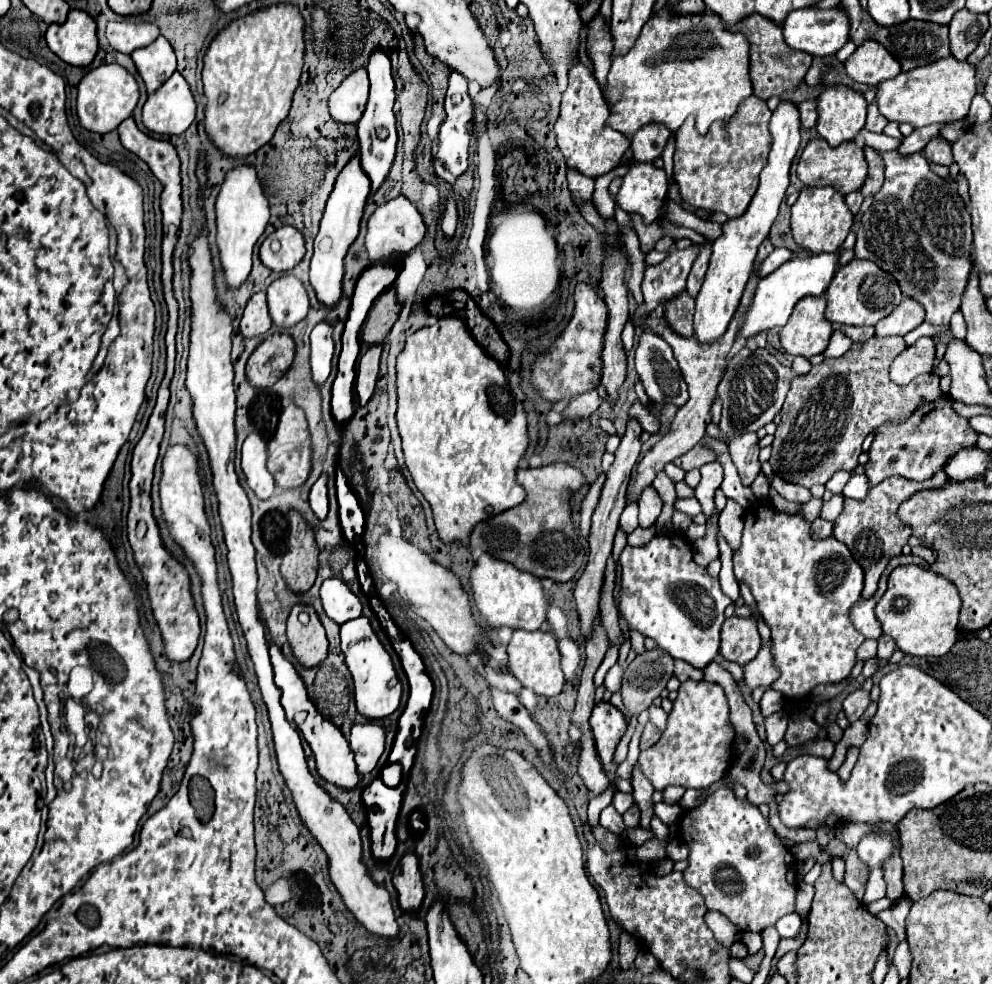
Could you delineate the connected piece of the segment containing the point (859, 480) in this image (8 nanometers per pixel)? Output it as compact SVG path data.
M854 475L846 487L844 487L844 495L850 497L850 499L866 499L868 491L870 491L870 483L866 479L866 475Z

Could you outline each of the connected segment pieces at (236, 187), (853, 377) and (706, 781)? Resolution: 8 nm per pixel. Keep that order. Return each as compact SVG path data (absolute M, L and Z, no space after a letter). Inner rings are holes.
M238 167L226 175L226 181L220 189L218 201L216 201L216 245L220 251L220 263L226 287L238 289L250 275L252 269L252 249L258 237L264 233L264 227L270 219L268 201L264 197L264 191L260 187L260 181L256 177L254 167Z
M872 337L866 343L860 343L858 349L850 349L838 359L824 359L820 365L814 365L810 373L796 375L792 379L792 387L780 411L780 425L774 433L772 457L770 465L782 479L790 483L800 483L804 487L812 487L816 483L826 483L836 471L854 471L858 467L858 455L862 453L862 443L870 431L886 423L902 423L908 419L918 407L934 403L944 393L940 391L940 379L932 375L920 375L916 385L900 387L890 381L888 369L896 355L906 349L902 337Z
M686 679L678 689L660 741L640 751L638 767L654 791L662 791L668 785L706 789L728 773L734 757L734 739L736 735L728 719L728 701L722 687L708 681Z

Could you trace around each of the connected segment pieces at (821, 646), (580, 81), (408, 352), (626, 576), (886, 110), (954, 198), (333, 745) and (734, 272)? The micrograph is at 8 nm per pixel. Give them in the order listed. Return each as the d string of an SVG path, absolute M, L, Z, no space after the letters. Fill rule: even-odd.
M756 501L748 507L742 545L734 551L732 563L736 579L752 589L758 613L772 631L770 653L772 663L780 671L772 689L784 693L786 699L800 699L810 695L812 687L820 683L844 681L856 663L856 649L864 641L864 635L848 619L848 611L864 587L864 571L854 561L850 549L836 537L814 537L810 533L810 521L804 519L802 511L786 513L772 507L770 501Z
M572 55L572 69L568 73L568 89L564 91L562 111L554 125L558 147L562 149L568 167L576 167L586 177L596 179L618 165L624 151L630 147L630 139L614 129L606 129L608 117L610 117L610 111L594 75L578 59L578 55Z
M456 315L440 317L434 325L418 329L406 339L406 345L396 359L396 421L402 437L406 467L418 491L430 503L436 529L444 543L454 539L462 541L470 535L478 521L524 501L524 489L516 483L516 469L528 447L526 415L518 409L514 409L508 417L494 411L490 391L506 383L506 377L502 375L502 367L472 339L466 323Z
M674 531L670 535L654 535L652 541L642 547L626 545L620 555L620 565L622 589L616 607L624 617L628 631L638 631L644 637L654 639L656 645L674 659L704 669L718 653L724 609L732 601L722 593L718 579L712 579L706 573L706 567L694 563L692 543L686 535Z
M940 59L926 67L916 67L908 73L900 73L894 79L882 81L876 87L876 103L880 113L888 121L910 123L912 127L924 127L930 123L958 121L968 115L970 101L976 95L974 65L958 59Z
M900 151L880 153L886 179L882 189L874 195L872 207L862 217L862 229L858 229L856 239L856 259L870 259L884 271L892 273L900 283L900 289L910 299L918 301L926 309L926 321L932 325L948 325L952 313L960 307L964 283L968 281L970 271L970 255L972 255L972 229L970 229L970 213L956 189L942 177L938 177L930 167L922 153L902 155Z
M266 631L266 637L268 637L268 641L270 641L270 659L272 659L272 667L274 667L274 683L276 683L276 687L282 691L282 707L284 707L284 711L286 711L286 717L290 717L290 719L296 723L298 731L300 731L302 737L308 741L308 745L310 745L310 749L312 749L312 753L314 753L316 769L318 769L320 777L322 777L324 781L328 781L328 783L334 783L334 785L340 787L340 789L346 789L346 791L348 791L348 789L354 789L354 787L358 785L358 773L356 773L354 755L352 755L352 751L350 751L350 747L348 747L346 737L340 733L338 727L334 727L328 719L324 719L324 717L316 711L314 703L312 703L312 701L308 699L308 695L306 695L306 687L304 687L300 675L296 673L294 665L284 659L282 651L272 643L268 631Z
M782 99L780 105L776 107L776 111L772 113L772 119L770 119L772 149L768 155L768 163L760 173L758 191L752 199L748 211L744 213L744 217L730 219L722 225L722 235L720 235L720 239L714 241L714 247L712 247L710 267L706 271L704 285L696 297L696 315L694 315L694 339L702 345L710 345L716 339L720 339L726 333L726 329L734 317L734 311L740 303L744 285L746 285L750 271L752 271L752 265L754 265L758 245L770 233L770 225L774 223L774 219L778 215L778 207L780 207L782 197L786 193L788 171L790 171L792 159L795 158L800 147L800 130L801 122L798 107L794 105L794 101Z

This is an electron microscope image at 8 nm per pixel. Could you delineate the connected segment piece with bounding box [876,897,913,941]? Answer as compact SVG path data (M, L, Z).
M902 897L899 903L886 911L880 912L876 917L887 927L893 929L899 939L906 939L905 920L910 911L913 901L907 897Z

